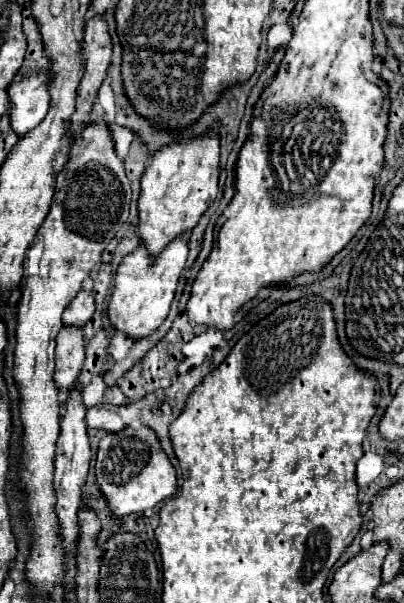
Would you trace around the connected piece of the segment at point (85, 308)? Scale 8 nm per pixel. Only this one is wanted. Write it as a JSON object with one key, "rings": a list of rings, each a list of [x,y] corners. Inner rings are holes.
{"rings":[[[81,288],[77,292],[77,296],[67,304],[65,308],[65,314],[63,314],[63,322],[67,326],[85,326],[87,320],[91,320],[95,312],[95,298],[93,298],[93,292],[91,290],[85,290]]]}

